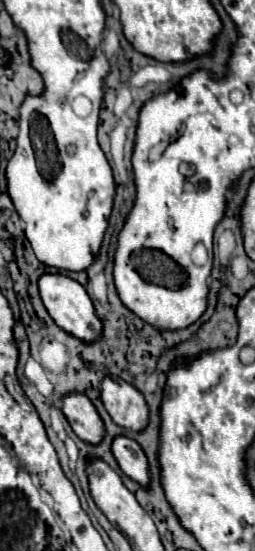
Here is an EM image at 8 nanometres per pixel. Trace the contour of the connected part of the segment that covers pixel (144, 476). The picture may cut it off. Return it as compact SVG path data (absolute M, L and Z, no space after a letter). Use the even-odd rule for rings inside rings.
M116 436L112 440L112 454L120 470L142 486L148 486L148 460L140 446L128 436Z

